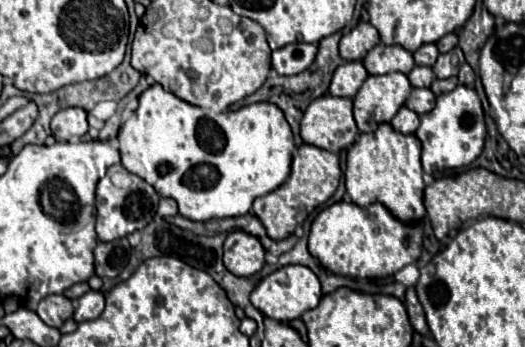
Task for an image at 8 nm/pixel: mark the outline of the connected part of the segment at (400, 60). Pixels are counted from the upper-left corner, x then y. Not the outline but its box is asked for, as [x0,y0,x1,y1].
[363,42,415,74]

